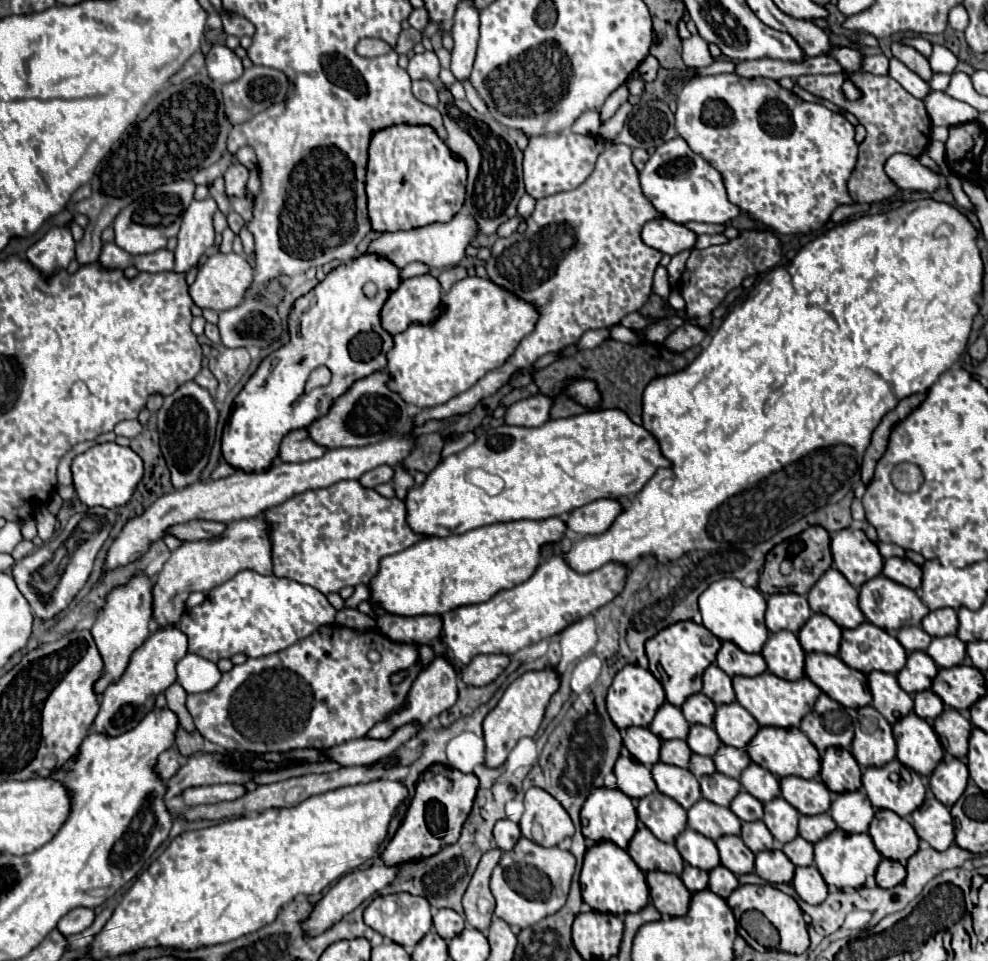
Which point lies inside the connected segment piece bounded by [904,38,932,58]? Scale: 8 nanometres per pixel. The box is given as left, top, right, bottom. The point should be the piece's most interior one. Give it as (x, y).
(923, 46)

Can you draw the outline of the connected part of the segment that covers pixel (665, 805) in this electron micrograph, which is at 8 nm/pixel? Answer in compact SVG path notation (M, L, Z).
M652 792L640 798L636 812L644 826L650 828L658 840L666 842L674 842L688 822L686 810L676 800L670 800L660 792Z

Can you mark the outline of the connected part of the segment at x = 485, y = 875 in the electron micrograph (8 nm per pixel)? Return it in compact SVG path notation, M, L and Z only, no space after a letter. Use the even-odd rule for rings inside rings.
M498 848L488 850L482 858L480 864L468 884L468 890L464 894L464 916L466 920L478 928L482 934L488 932L488 926L492 922L492 914L494 914L494 896L490 894L488 882L490 882L490 874L496 868L498 860L500 860L502 852Z

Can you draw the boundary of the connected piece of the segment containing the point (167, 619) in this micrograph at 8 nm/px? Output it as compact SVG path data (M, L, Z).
M264 516L228 522L222 538L212 540L196 540L196 542L182 542L164 564L156 578L154 586L154 620L160 626L176 626L180 616L186 612L184 600L190 592L208 592L240 570L254 570L258 574L272 572L272 540L270 540L270 524Z

